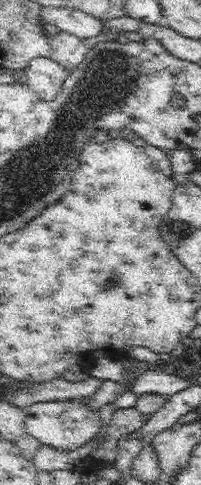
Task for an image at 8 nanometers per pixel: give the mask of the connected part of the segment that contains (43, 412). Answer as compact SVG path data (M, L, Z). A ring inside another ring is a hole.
M69 399L57 402L37 402L36 404L23 407L25 413L25 424L27 432L37 439L41 444L49 445L53 448L65 450L83 446L89 442L101 430L103 422L99 419L99 412L94 412L83 399Z

